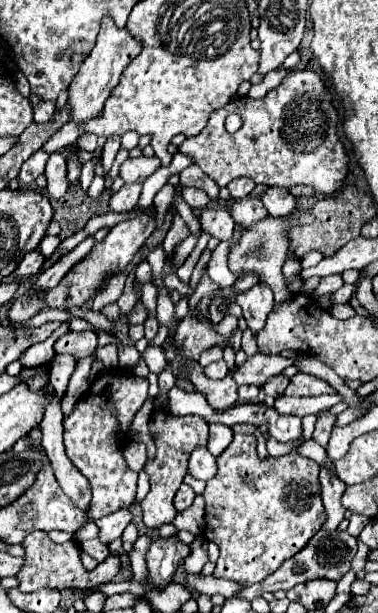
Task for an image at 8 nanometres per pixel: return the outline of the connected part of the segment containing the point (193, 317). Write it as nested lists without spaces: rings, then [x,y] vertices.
[[[200,309],[188,313],[178,329],[176,329],[176,345],[182,349],[182,353],[186,355],[186,359],[190,361],[198,361],[200,353],[204,349],[210,349],[212,345],[220,345],[226,347],[231,345],[235,352],[241,349],[242,332],[239,327],[234,331],[233,337],[225,339],[214,329],[214,323],[210,317],[202,315]]]

